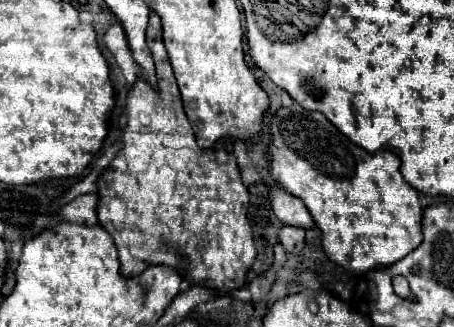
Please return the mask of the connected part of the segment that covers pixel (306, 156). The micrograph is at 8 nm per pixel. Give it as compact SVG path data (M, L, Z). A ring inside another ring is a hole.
M300 104L280 108L270 122L270 174L292 196L302 198L314 218L316 228L322 232L322 246L326 256L348 272L366 274L374 268L390 266L402 260L408 252L416 250L422 242L422 208L418 192L402 178L400 160L392 152L368 154L340 134L324 114L304 110Z

